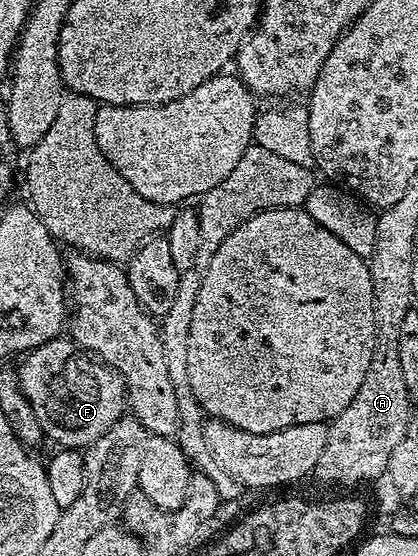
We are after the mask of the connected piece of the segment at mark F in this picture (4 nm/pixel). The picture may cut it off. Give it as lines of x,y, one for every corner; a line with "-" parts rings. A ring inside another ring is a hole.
71,338
47,341
29,350
23,361
16,373
22,392
34,409
45,436
61,448
87,448
124,415
126,388
122,376
93,359
90,353
76,349

